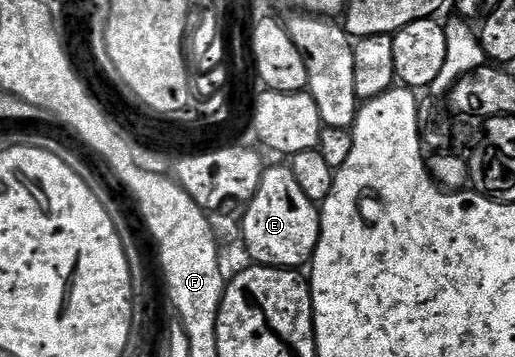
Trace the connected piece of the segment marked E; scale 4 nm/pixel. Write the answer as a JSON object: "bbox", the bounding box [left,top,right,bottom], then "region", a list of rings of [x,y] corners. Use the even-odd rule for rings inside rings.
{"bbox":[240,166,321,269],"region":[[[266,166],[262,173],[261,184],[253,199],[248,201],[245,215],[240,216],[241,239],[250,251],[250,257],[254,264],[267,267],[284,267],[301,269],[312,260],[317,242],[321,239],[321,212],[318,204],[312,203],[299,189],[299,181],[295,181],[295,173],[292,166],[271,167]]]}

